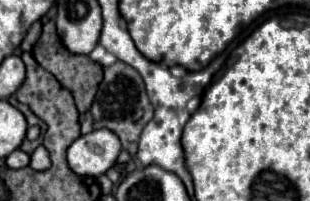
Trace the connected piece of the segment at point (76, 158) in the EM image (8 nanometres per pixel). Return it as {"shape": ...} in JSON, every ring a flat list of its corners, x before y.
{"shape":[[103,128,79,136,67,150,67,162,79,176,101,176,115,164,119,152,119,138]]}

